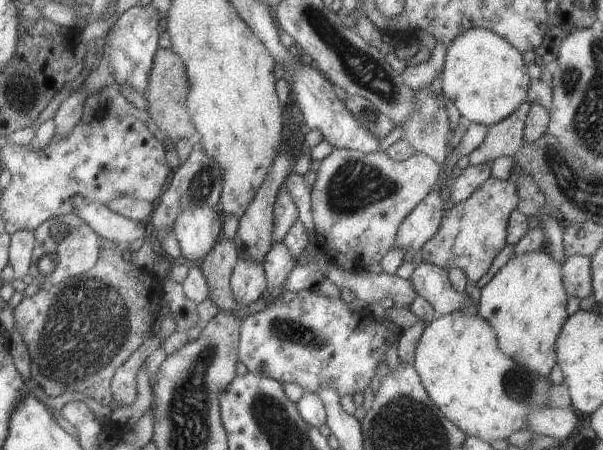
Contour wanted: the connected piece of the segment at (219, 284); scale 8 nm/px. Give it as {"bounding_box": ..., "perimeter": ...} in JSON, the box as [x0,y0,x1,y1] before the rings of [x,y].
{"bounding_box":[199,236,243,311],"perimeter":[[[221,236],[199,267],[208,284],[208,297],[224,311],[243,309],[235,302],[230,289],[231,271],[238,259],[233,242]]]}

